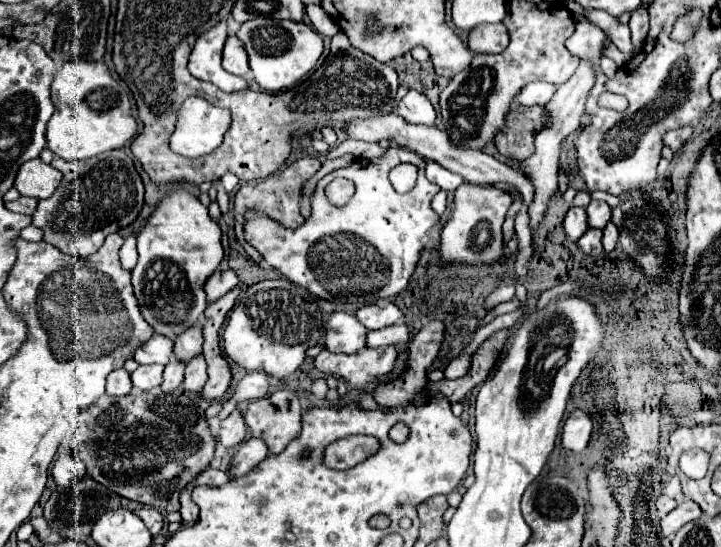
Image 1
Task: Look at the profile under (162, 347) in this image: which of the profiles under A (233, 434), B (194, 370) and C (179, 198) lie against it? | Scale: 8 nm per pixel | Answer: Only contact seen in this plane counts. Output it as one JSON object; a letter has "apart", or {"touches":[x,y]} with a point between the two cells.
{"A":"apart","B":"apart","C":{"touches":[165,336]}}

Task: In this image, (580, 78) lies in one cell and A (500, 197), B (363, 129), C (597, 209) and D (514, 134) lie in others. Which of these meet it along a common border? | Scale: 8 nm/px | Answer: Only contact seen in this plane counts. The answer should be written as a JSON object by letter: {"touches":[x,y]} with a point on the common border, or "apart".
{"A":"apart","B":{"touches":[531,182]},"C":"apart","D":{"touches":[536,134]}}

